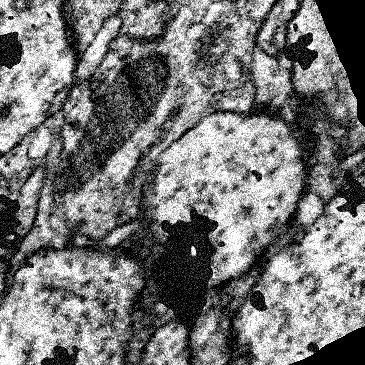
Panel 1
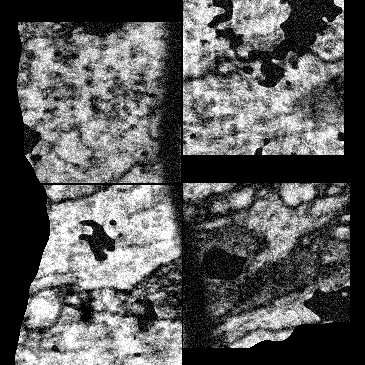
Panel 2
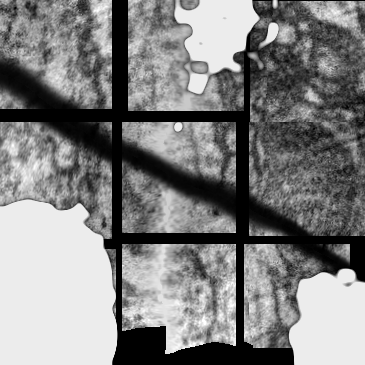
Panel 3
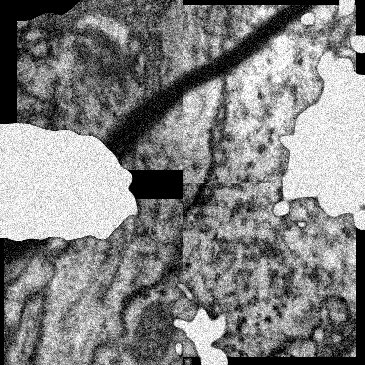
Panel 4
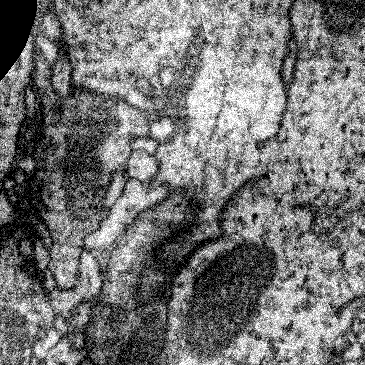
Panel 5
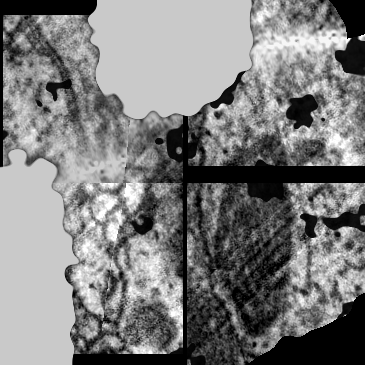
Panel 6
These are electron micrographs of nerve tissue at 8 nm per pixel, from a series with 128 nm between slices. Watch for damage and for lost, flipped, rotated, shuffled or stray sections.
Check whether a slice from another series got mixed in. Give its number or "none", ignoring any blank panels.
1

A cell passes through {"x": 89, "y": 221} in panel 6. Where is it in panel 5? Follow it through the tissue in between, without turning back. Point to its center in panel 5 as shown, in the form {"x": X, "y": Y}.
{"x": 119, "y": 178}

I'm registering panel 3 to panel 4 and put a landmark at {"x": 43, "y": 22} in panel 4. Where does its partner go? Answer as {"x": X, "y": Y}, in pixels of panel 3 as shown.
{"x": 344, "y": 20}

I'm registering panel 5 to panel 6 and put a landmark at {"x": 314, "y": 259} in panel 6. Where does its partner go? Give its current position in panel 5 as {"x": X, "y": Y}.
{"x": 269, "y": 343}

